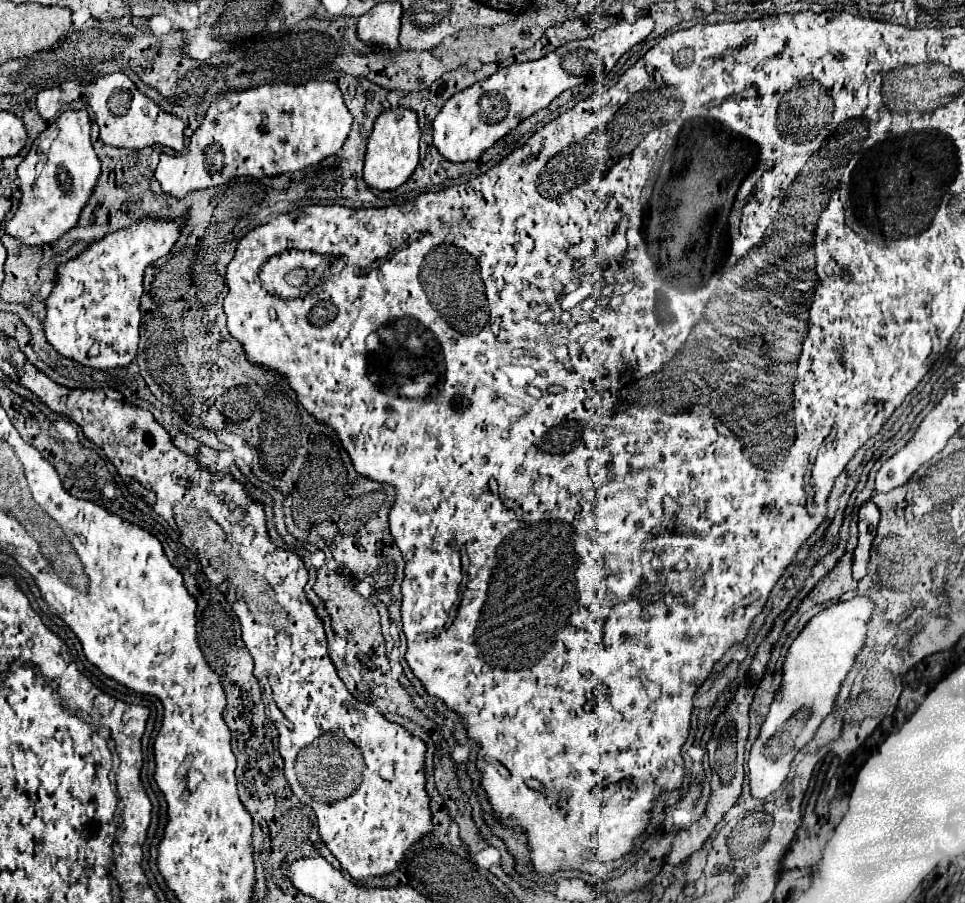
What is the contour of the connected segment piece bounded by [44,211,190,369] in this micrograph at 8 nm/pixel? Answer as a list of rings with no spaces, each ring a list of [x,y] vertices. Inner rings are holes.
[[[188,211],[174,219],[162,219],[156,215],[146,215],[132,223],[130,227],[124,227],[120,231],[114,231],[106,235],[102,241],[92,243],[82,255],[76,259],[64,263],[58,271],[58,283],[52,289],[50,297],[46,299],[46,321],[44,321],[44,333],[50,345],[64,357],[74,359],[86,367],[94,369],[114,369],[114,367],[126,367],[132,363],[138,351],[138,327],[140,327],[140,299],[144,295],[144,269],[152,261],[166,255],[174,243],[178,241],[182,229],[188,223]],[[94,343],[100,343],[100,353],[96,357],[90,357],[90,347]]]

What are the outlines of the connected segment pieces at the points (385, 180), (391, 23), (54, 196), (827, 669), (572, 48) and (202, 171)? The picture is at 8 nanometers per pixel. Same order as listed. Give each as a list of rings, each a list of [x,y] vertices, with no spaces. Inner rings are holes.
[[[390,107],[388,111],[382,111],[374,121],[374,131],[368,139],[364,159],[364,181],[368,183],[368,187],[380,191],[400,187],[418,165],[418,141],[420,129],[418,129],[418,115],[414,111],[404,107]]]
[[[384,1],[374,5],[368,13],[356,19],[360,39],[368,43],[376,43],[384,49],[398,47],[398,31],[400,31],[402,5],[398,1]]]
[[[86,109],[80,111],[64,111],[54,123],[50,123],[32,143],[28,155],[18,165],[18,179],[20,179],[20,191],[22,199],[18,205],[18,211],[12,215],[12,219],[6,223],[6,233],[18,239],[24,245],[46,245],[62,237],[68,229],[72,229],[78,223],[78,215],[82,207],[86,205],[92,189],[96,187],[98,175],[100,175],[100,159],[96,157],[92,143],[90,143],[90,117]]]
[[[864,597],[830,605],[816,613],[792,641],[782,667],[782,685],[768,707],[766,721],[750,749],[748,783],[754,799],[764,799],[778,791],[788,777],[794,755],[814,737],[822,719],[832,711],[840,683],[848,675],[852,661],[864,643],[866,621],[872,615],[872,609],[872,601]]]
[[[638,17],[636,21],[622,19],[604,31],[590,35],[588,39],[566,43],[538,61],[498,69],[492,77],[474,83],[444,103],[432,123],[434,147],[452,163],[464,163],[480,157],[498,139],[508,135],[520,121],[548,107],[566,89],[588,83],[594,77],[600,79],[608,75],[626,51],[652,33],[652,27],[652,17]]]
[[[312,81],[298,87],[262,85],[240,93],[228,93],[228,99],[208,107],[186,151],[178,155],[160,155],[154,175],[166,193],[184,197],[190,191],[224,185],[242,175],[264,177],[298,171],[336,155],[348,137],[350,125],[352,115],[342,101],[340,89],[330,81]]]

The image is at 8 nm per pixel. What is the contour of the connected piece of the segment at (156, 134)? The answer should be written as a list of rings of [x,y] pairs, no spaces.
[[[120,71],[98,77],[96,83],[88,83],[88,85],[44,89],[36,95],[36,109],[42,115],[42,119],[52,121],[60,113],[62,105],[76,101],[76,99],[84,101],[92,109],[94,121],[100,127],[100,139],[106,145],[128,147],[128,149],[142,149],[148,145],[166,145],[174,151],[182,151],[182,147],[184,147],[182,119],[172,115],[172,113],[166,113],[162,107],[158,107],[156,101],[152,101],[150,97],[140,93],[138,87],[130,81],[130,77],[120,73]]]

